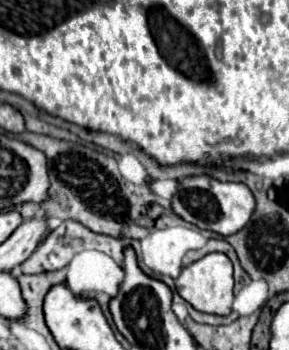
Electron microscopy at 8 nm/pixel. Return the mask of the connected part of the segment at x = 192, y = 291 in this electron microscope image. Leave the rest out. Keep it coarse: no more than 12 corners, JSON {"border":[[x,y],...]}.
{"border":[[214,252],[182,268],[178,294],[198,312],[232,312],[232,262]]}

